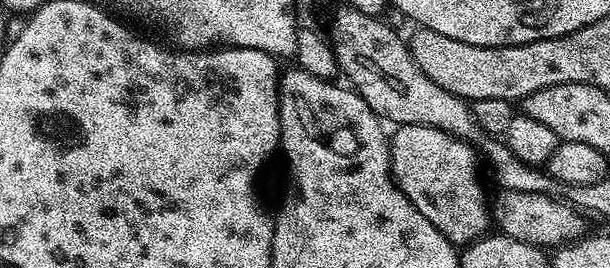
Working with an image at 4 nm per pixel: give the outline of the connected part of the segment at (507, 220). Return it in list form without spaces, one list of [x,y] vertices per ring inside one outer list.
[[[503,190],[493,198],[494,225],[513,240],[530,242],[532,246],[540,248],[558,248],[584,237],[586,221],[588,222],[588,219],[580,211],[559,196]]]

